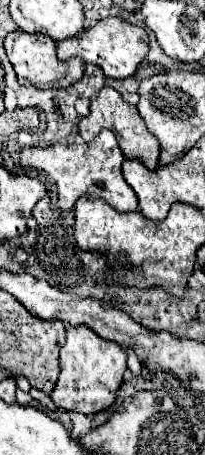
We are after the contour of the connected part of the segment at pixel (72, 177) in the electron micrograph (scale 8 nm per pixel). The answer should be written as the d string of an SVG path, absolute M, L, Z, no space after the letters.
M101 130L101 134L95 140L85 144L53 144L45 148L31 146L21 152L23 168L37 168L55 180L59 194L57 206L61 210L71 210L79 196L93 194L97 198L103 198L117 212L137 212L139 210L137 196L131 190L131 186L127 186L121 174L123 160L125 156L111 130Z

